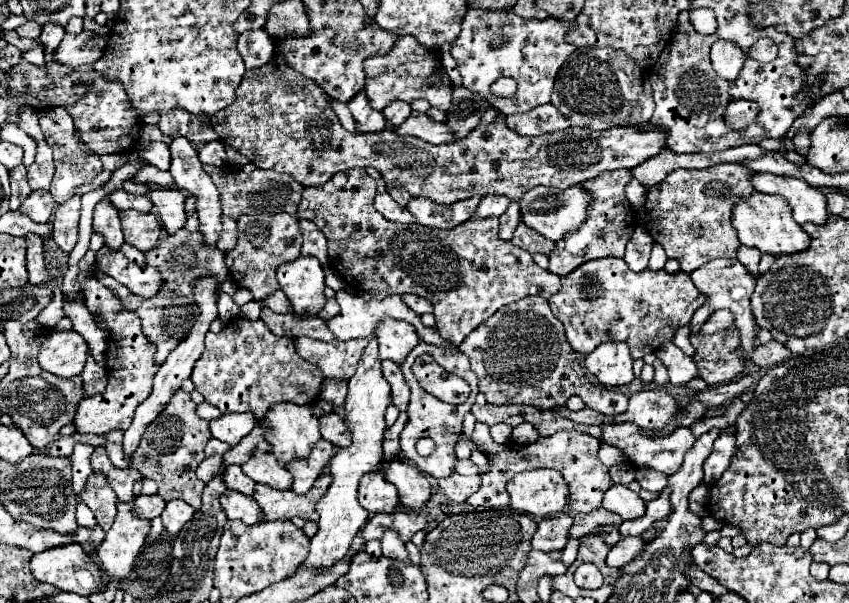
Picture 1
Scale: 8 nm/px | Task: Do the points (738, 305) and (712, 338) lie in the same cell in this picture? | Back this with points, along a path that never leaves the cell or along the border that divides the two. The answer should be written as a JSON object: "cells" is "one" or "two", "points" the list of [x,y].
{"cells":"two","points":[[690,336],[700,336],[700,334],[702,334],[703,332],[704,324],[716,312],[720,311],[730,312],[730,314],[733,316],[731,329]]}

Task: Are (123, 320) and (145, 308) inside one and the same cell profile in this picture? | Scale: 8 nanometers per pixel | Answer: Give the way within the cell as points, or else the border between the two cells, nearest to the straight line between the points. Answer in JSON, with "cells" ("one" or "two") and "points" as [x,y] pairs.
{"cells":"two","points":[[109,289],[122,303],[122,308],[136,313],[137,317],[141,320],[145,337],[156,349],[154,362],[159,366]]}

